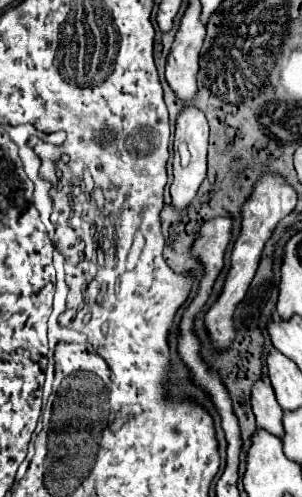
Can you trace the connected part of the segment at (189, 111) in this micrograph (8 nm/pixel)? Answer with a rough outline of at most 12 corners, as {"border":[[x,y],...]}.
{"border":[[193,104],[175,122],[173,206],[183,210],[207,172],[209,126]]}

